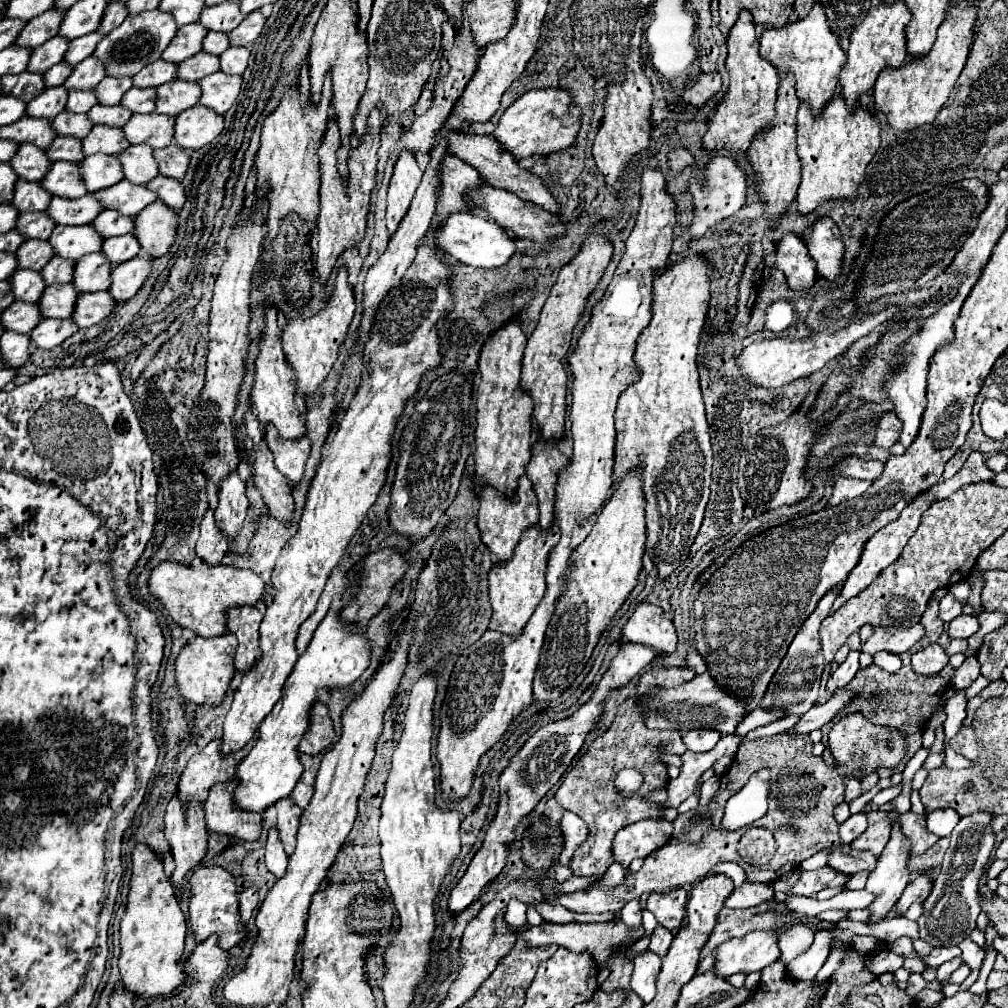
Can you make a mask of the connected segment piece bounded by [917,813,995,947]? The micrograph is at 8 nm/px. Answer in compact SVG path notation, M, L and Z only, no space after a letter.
M973 813L961 817L951 833L951 845L943 857L937 879L933 881L931 895L925 899L925 911L919 917L921 939L933 947L957 945L977 927L977 917L981 913L977 903L979 879L985 875L985 867L991 861L991 851L995 847L995 833L987 829L991 813Z

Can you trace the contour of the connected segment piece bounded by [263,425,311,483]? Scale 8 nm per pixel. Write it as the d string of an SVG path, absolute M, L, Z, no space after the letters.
M265 425L263 429L265 441L275 457L275 467L293 483L297 483L303 477L303 467L309 457L311 441L307 437L301 437L301 441L289 441L283 439L273 425Z

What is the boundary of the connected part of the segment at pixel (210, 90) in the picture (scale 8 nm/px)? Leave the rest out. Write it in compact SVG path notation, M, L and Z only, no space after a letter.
M217 71L217 73L211 73L209 77L203 77L199 81L199 85L201 85L201 101L199 103L203 107L209 107L209 109L225 115L239 95L241 77L225 75L223 71Z

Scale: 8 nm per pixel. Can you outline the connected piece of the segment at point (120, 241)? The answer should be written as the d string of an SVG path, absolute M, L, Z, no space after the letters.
M133 233L121 235L121 237L109 237L109 239L103 239L101 253L105 253L105 257L109 257L111 265L119 265L123 261L133 259L139 253L139 243L133 237Z

